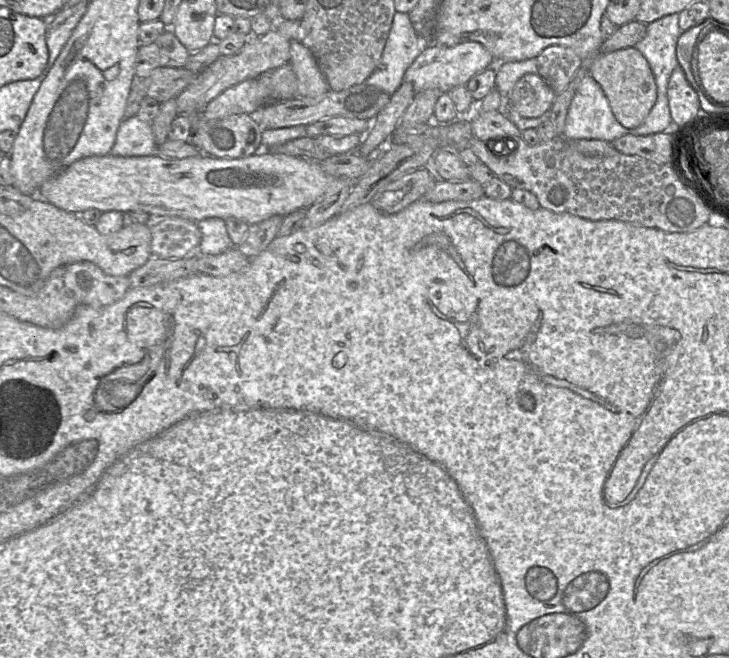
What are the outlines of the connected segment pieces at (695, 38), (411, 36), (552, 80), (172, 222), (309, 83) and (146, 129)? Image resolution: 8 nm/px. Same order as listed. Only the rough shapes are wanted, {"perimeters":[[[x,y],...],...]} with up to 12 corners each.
{"perimeters":[[[712,27],[683,31],[676,46],[686,79],[700,88],[697,45]],[[396,11],[380,63],[365,83],[393,95],[422,51]],[[545,48],[537,74],[555,94],[566,89],[582,65],[571,48]],[[175,216],[150,221],[152,257],[200,252],[198,223]],[[291,41],[288,63],[298,97],[330,90],[314,55]],[[124,118],[109,154],[157,153],[152,125]]]}

